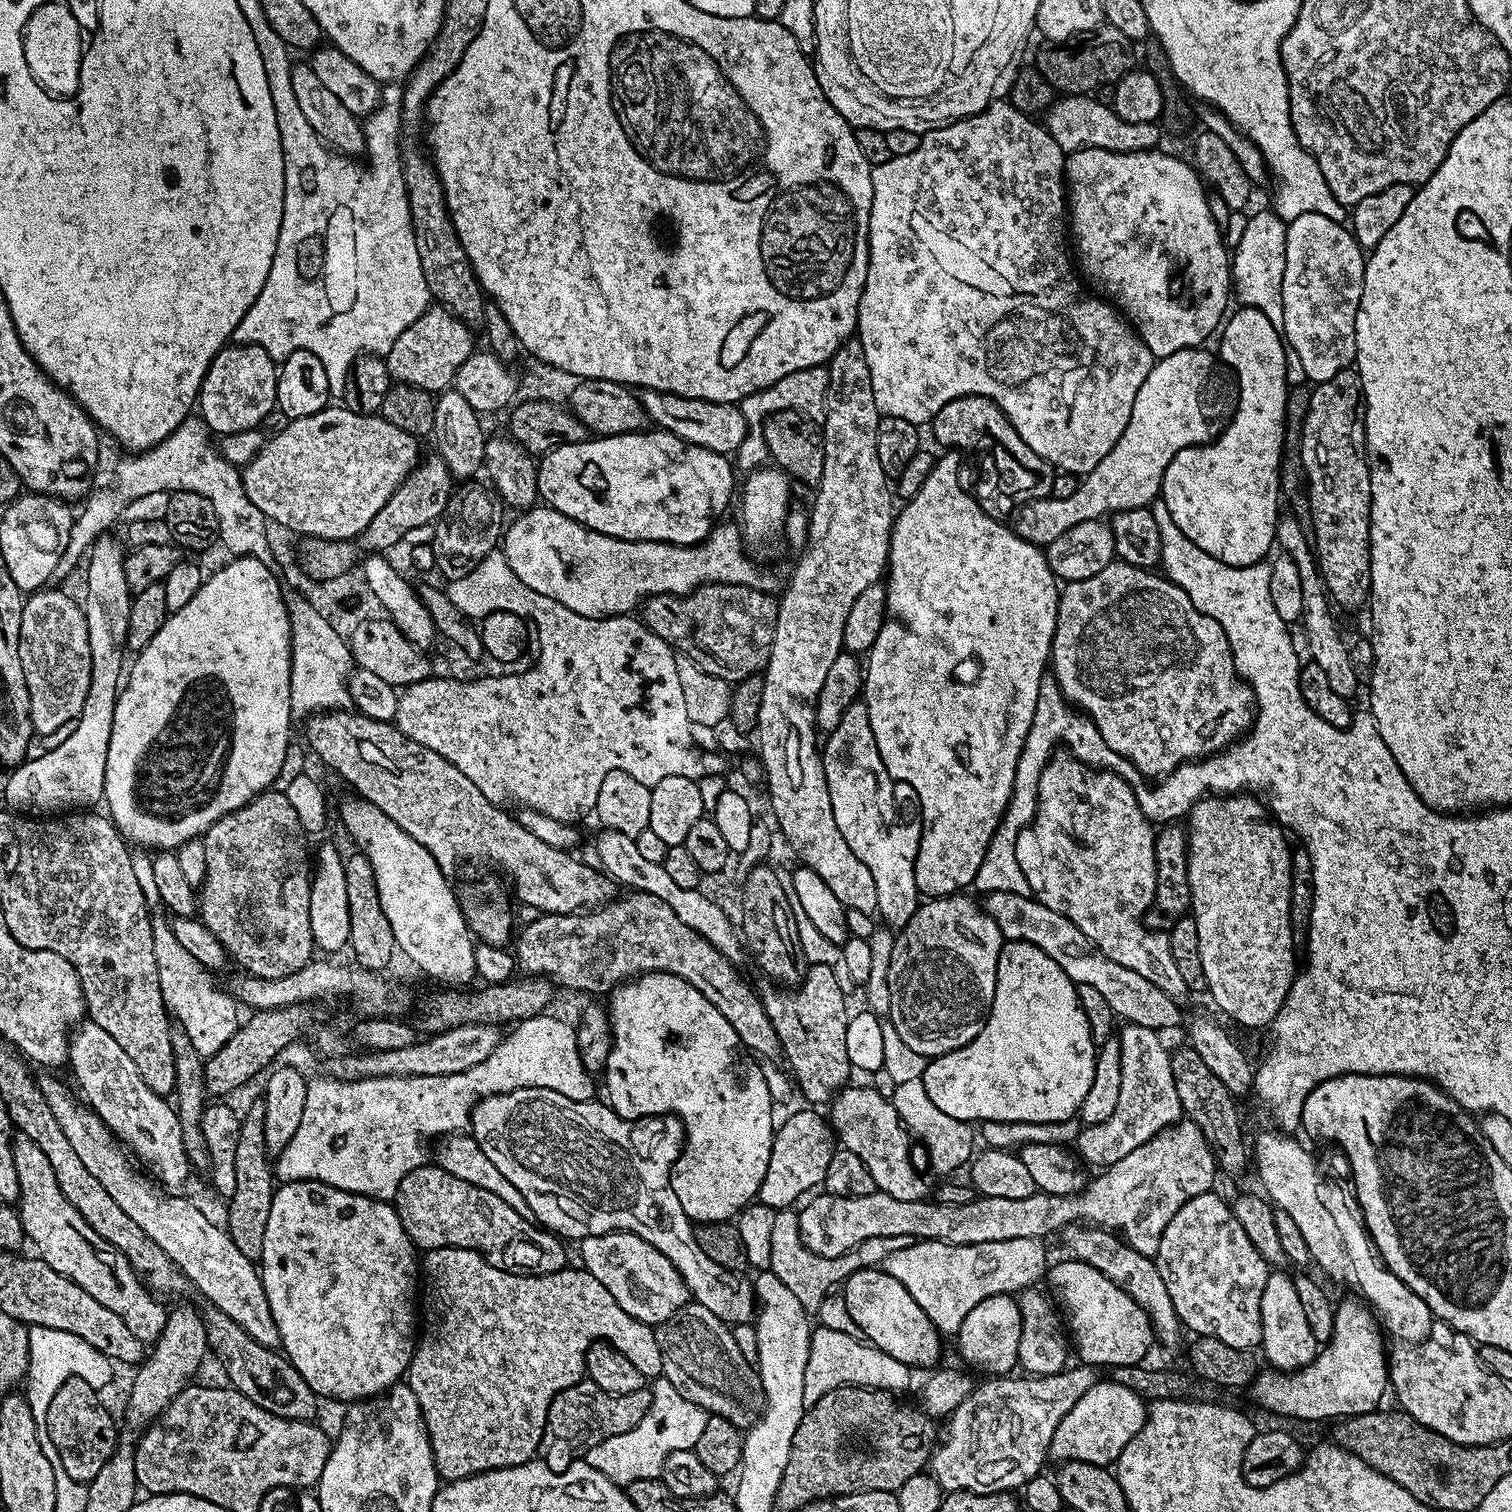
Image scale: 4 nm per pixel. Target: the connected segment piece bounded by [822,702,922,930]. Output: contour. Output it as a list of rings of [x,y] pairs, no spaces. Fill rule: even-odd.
[[[863,702],[851,704],[842,722],[827,733],[825,740],[828,741],[823,741],[822,759],[834,822],[838,822],[838,830],[846,838],[846,846],[854,850],[858,862],[874,877],[874,890],[878,893],[876,912],[884,919],[881,921],[893,930],[904,928],[922,903],[914,878],[920,833],[908,832],[907,826],[900,824],[896,813],[897,785],[886,770],[886,762],[882,762],[882,754],[878,754],[867,706]]]

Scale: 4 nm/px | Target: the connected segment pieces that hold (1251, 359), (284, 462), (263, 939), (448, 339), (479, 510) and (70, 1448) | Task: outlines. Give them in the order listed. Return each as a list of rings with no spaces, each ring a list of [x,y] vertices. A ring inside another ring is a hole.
[[[1243,306],[1237,309],[1223,321],[1218,347],[1219,359],[1236,371],[1236,380],[1240,383],[1240,396],[1238,392],[1232,418],[1211,444],[1197,444],[1195,448],[1174,454],[1170,466],[1166,466],[1160,496],[1166,502],[1166,510],[1170,510],[1170,518],[1174,518],[1178,530],[1182,530],[1182,534],[1186,534],[1198,550],[1223,564],[1245,568],[1261,563],[1267,557],[1264,555],[1276,544],[1276,523],[1282,515],[1280,457],[1290,385],[1286,378],[1286,341],[1277,321],[1262,314],[1262,310]]]
[[[329,406],[318,414],[288,420],[285,425],[277,436],[265,439],[262,450],[242,469],[242,475],[246,496],[264,519],[282,522],[300,538],[355,541],[422,459],[417,437],[390,426],[379,414],[364,416],[347,406]]]
[[[269,790],[255,796],[246,806],[218,818],[208,827],[202,839],[206,846],[206,878],[198,888],[198,916],[204,921],[210,934],[222,942],[225,952],[233,961],[241,964],[243,971],[249,976],[261,976],[267,980],[274,978],[286,978],[286,974],[294,974],[302,970],[302,966],[312,963],[314,959],[314,945],[312,943],[312,931],[310,930],[310,886],[312,885],[313,865],[310,863],[310,852],[308,856],[308,841],[310,836],[304,832],[302,823],[298,820],[297,811],[290,806],[290,801],[284,790]]]
[[[430,306],[419,316],[390,346],[386,354],[388,372],[397,384],[409,384],[418,386],[422,390],[433,394],[439,394],[445,389],[453,387],[458,366],[466,362],[474,351],[472,345],[473,329],[453,316],[447,308]]]
[[[464,482],[453,491],[444,507],[444,512],[436,521],[434,540],[431,544],[434,550],[435,571],[445,576],[445,581],[451,582],[458,578],[466,578],[486,554],[497,551],[506,528],[506,505],[487,483]]]
[[[70,1378],[58,1386],[50,1402],[50,1410],[46,1410],[46,1430],[50,1434],[50,1442],[54,1442],[58,1450],[58,1458],[62,1458],[62,1467],[70,1478],[81,1482],[92,1480],[94,1474],[106,1466],[118,1443],[118,1427],[100,1396],[101,1393],[92,1388],[90,1382]]]

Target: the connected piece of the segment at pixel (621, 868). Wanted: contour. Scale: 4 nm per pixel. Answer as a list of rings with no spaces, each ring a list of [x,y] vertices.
[[[607,830],[601,831],[601,833],[596,840],[596,856],[600,859],[598,864],[616,881],[617,885],[624,887],[625,884],[625,889],[654,894],[654,898],[662,898],[662,902],[666,902],[666,906],[670,906],[670,910],[674,910],[674,914],[678,914],[678,919],[686,922],[686,926],[690,926],[698,934],[702,934],[702,938],[706,938],[706,942],[710,942],[710,946],[717,948],[728,960],[739,961],[742,940],[738,935],[738,928],[733,917],[731,920],[710,897],[703,896],[700,888],[686,890],[683,886],[677,886],[670,878],[670,874],[666,874],[663,864],[646,862],[646,858],[642,858],[633,837]]]

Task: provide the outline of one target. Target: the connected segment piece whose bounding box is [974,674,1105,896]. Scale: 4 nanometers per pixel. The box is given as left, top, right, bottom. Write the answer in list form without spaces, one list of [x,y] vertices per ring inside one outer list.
[[[1048,674],[1045,675],[1044,681],[1038,686],[1038,706],[1034,706],[1034,722],[1030,722],[1030,734],[1026,734],[1026,742],[1022,746],[1022,754],[1018,758],[1018,770],[1014,770],[1014,790],[1010,794],[1010,802],[1006,806],[1006,810],[1004,811],[1004,816],[1000,820],[1000,825],[998,826],[998,830],[994,834],[994,838],[990,842],[990,846],[986,850],[986,858],[982,858],[982,866],[978,866],[978,874],[976,875],[976,883],[974,885],[975,891],[980,891],[980,894],[987,894],[989,892],[1009,892],[1010,894],[1022,894],[1023,896],[1029,895],[1028,883],[1026,882],[1026,874],[1022,874],[1022,870],[1018,866],[1018,858],[1016,857],[1016,839],[1018,838],[1018,834],[1022,829],[1028,827],[1031,824],[1032,819],[1034,818],[1034,814],[1036,813],[1036,787],[1038,786],[1038,778],[1042,774],[1042,770],[1048,764],[1048,759],[1053,756],[1053,754],[1057,751],[1058,746],[1056,744],[1060,744],[1065,740],[1067,747],[1072,750],[1080,750],[1076,748],[1084,747],[1084,748],[1093,748],[1096,752],[1103,753],[1105,751],[1104,747],[1104,739],[1102,738],[1102,734],[1096,727],[1094,726],[1094,722],[1088,719],[1087,716],[1081,714],[1077,709],[1073,708],[1071,704],[1065,700],[1063,694],[1060,692],[1060,687],[1058,686],[1058,682],[1056,681],[1055,676]]]

